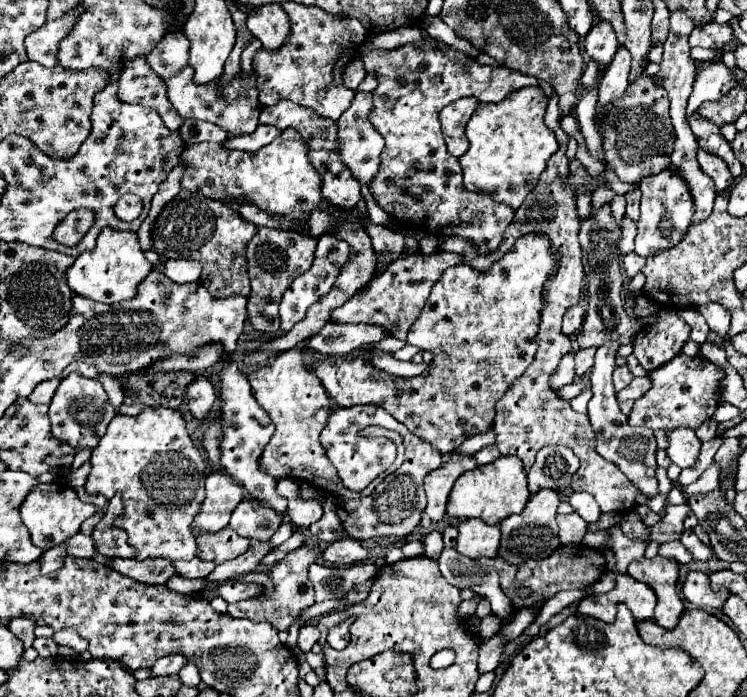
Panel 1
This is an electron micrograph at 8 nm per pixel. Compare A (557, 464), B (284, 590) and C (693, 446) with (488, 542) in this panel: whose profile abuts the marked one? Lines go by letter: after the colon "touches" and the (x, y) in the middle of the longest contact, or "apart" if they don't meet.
A: apart
B: apart
C: apart

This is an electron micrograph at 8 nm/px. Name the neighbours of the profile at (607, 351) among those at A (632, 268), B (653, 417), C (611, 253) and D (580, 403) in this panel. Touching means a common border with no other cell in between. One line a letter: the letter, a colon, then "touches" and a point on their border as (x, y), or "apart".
A: apart
B: touches (638, 425)
C: touches (608, 339)
D: touches (590, 399)

